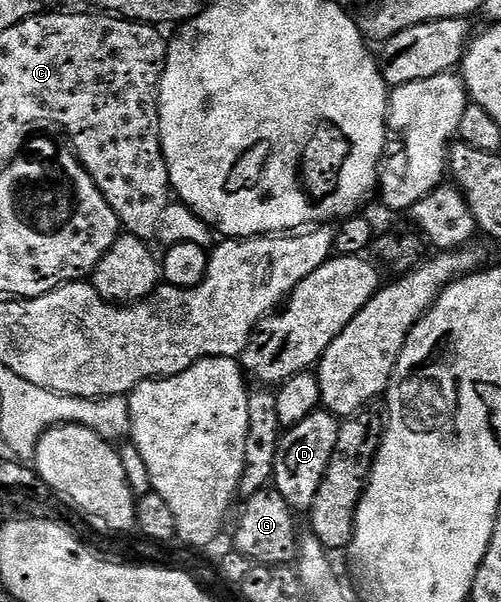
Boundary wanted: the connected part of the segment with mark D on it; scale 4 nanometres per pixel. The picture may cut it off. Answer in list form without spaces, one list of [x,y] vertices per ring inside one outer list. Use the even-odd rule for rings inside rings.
[[[319,408],[313,414],[304,416],[300,424],[289,427],[278,439],[272,486],[280,492],[280,496],[284,496],[291,510],[309,512],[312,508],[312,500],[316,500],[316,492],[320,492],[320,484],[328,472],[332,452],[336,452],[336,440],[340,436],[341,427],[338,415]]]

